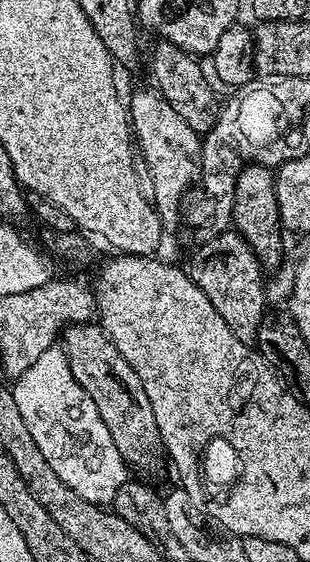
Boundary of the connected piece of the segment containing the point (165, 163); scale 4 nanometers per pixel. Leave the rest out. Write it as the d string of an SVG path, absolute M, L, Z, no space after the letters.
M155 89L149 91L136 91L130 99L130 130L134 136L135 146L138 148L139 158L148 166L148 179L152 182L152 191L150 187L150 199L156 208L156 212L162 217L167 216L168 199L179 201L184 192L193 186L194 180L198 175L200 166L200 149L202 146L201 136L174 109L170 109L168 102Z

